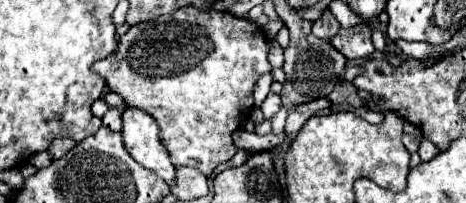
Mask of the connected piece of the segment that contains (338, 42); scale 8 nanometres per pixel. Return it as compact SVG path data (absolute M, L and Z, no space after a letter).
M355 25L351 29L339 29L335 37L331 37L331 45L343 53L349 61L365 61L375 51L371 43L371 27Z

